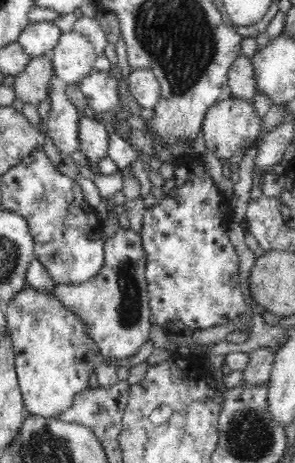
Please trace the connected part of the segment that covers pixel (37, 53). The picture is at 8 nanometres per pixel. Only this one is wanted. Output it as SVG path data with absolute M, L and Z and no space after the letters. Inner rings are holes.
M54 22L30 23L21 31L18 43L30 57L41 57L58 45L61 34L61 29Z

